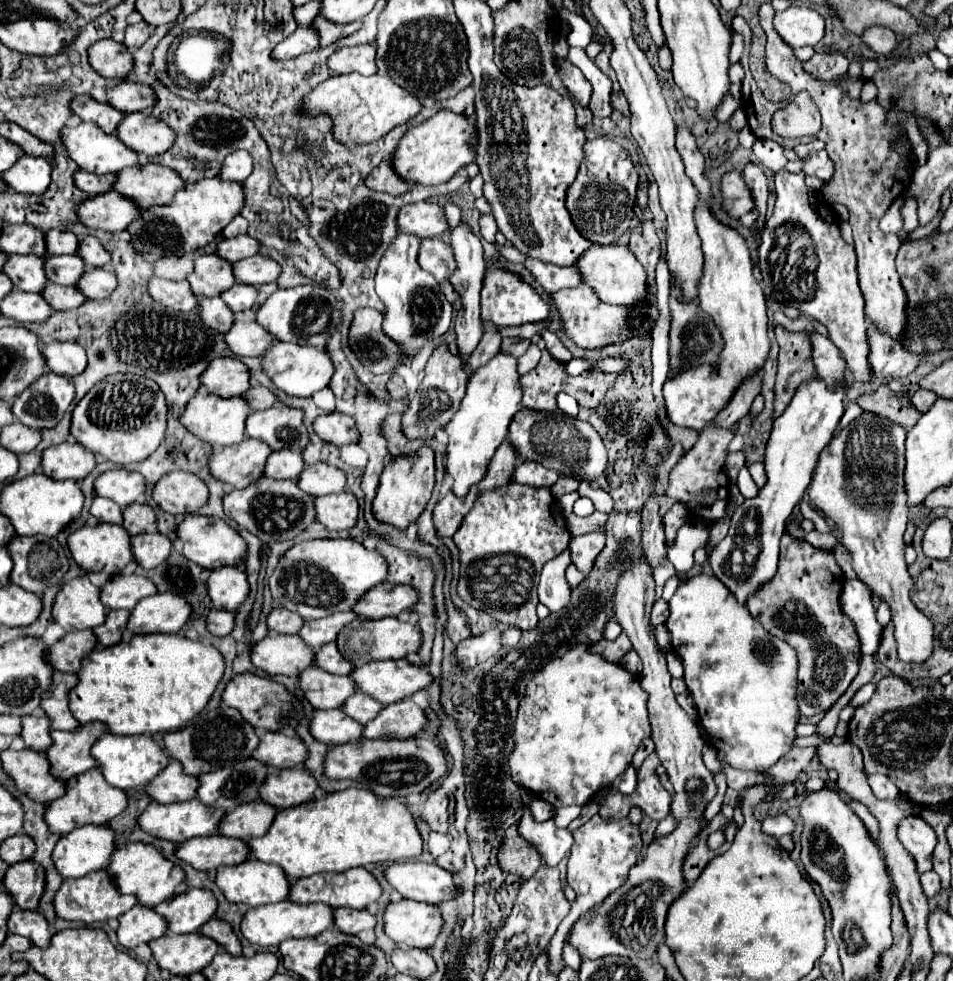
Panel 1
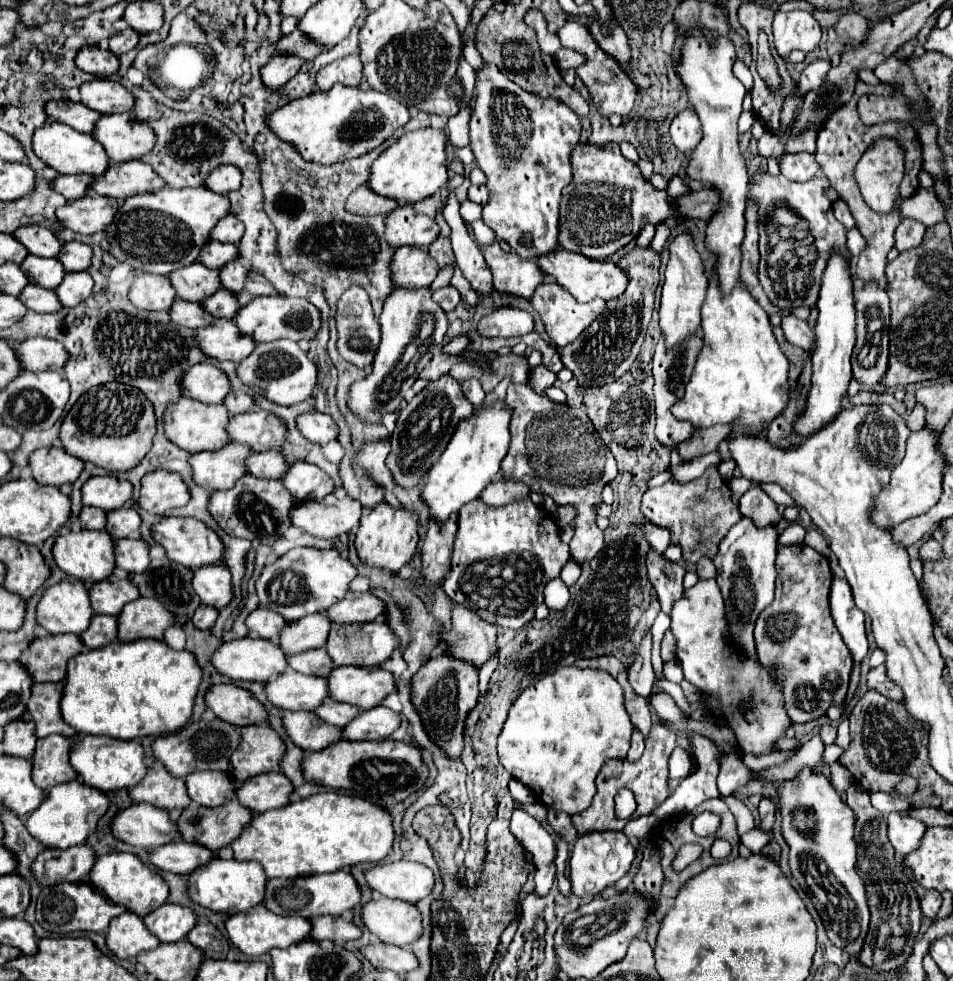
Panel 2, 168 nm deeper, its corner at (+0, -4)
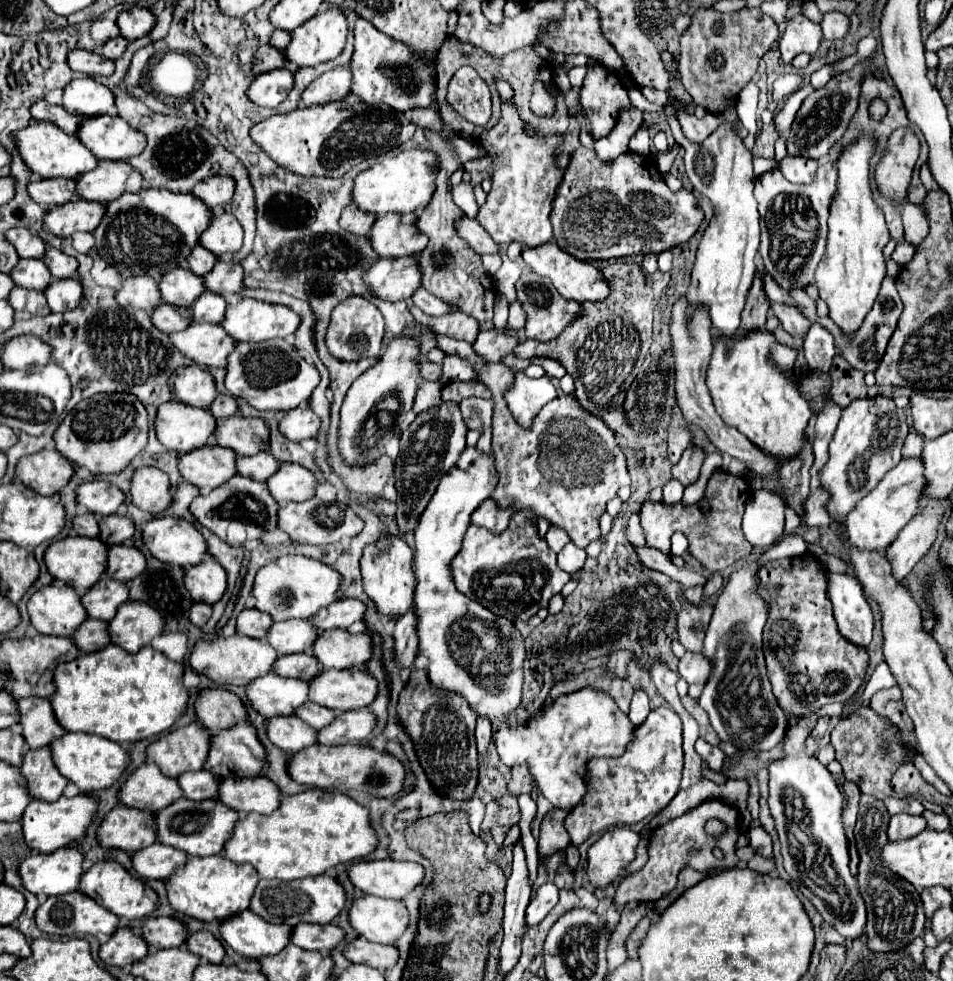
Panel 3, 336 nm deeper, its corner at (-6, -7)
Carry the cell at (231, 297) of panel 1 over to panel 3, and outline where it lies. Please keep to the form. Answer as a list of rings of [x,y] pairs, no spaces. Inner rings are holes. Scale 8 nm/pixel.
[[[206,290],[206,292],[204,292],[204,294],[194,302],[194,306],[192,306],[194,322],[220,324],[220,322],[224,320],[226,306],[228,306],[228,302],[224,300],[224,296]]]

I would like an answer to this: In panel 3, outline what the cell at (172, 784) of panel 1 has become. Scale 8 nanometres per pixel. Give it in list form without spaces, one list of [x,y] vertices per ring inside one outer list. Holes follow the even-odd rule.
[[[148,762],[136,772],[132,772],[118,792],[118,798],[124,806],[146,810],[152,814],[170,806],[182,796],[184,794],[178,782],[166,778],[162,770],[154,766],[154,762]]]

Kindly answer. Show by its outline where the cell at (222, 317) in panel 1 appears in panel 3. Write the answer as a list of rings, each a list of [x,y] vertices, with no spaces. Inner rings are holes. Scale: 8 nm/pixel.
[[[160,304],[154,314],[152,314],[152,322],[154,326],[158,326],[162,332],[172,334],[172,332],[180,332],[186,330],[192,324],[192,314],[190,310],[178,310],[178,306],[170,306],[170,304]]]

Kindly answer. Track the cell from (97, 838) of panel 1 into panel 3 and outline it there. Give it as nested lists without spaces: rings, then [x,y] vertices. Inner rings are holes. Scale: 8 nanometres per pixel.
[[[72,846],[50,854],[32,854],[20,864],[20,876],[24,886],[36,896],[66,894],[80,884],[84,874],[82,860],[82,852]]]

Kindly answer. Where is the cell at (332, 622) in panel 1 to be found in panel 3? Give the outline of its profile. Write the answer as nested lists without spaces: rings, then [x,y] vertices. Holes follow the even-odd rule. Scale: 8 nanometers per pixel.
[[[310,620],[276,622],[268,634],[268,642],[278,652],[278,656],[310,652],[316,638],[318,638],[318,630],[312,626]]]

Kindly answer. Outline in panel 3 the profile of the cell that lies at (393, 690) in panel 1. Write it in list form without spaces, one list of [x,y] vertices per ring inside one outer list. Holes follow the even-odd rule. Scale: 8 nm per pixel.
[[[324,670],[318,678],[310,680],[310,700],[336,712],[366,708],[374,702],[376,696],[378,696],[378,680],[366,670]]]

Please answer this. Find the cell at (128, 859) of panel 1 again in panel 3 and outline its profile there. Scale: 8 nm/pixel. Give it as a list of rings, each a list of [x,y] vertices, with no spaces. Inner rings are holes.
[[[112,860],[98,862],[88,872],[84,872],[78,890],[82,890],[90,898],[94,898],[100,906],[104,906],[106,910],[118,914],[124,920],[140,920],[140,918],[146,918],[150,912],[154,912],[160,906],[158,894],[148,884],[142,884],[140,878],[132,876],[122,864],[112,862]]]

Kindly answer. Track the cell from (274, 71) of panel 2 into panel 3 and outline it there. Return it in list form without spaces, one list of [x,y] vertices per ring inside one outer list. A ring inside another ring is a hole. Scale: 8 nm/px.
[[[288,68],[258,74],[248,90],[250,100],[264,108],[276,108],[292,90],[294,74]]]

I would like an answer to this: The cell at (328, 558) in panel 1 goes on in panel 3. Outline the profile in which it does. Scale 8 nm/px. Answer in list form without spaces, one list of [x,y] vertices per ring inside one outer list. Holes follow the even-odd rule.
[[[298,554],[280,556],[278,560],[266,564],[258,570],[254,582],[254,598],[256,608],[274,618],[274,622],[290,620],[290,618],[312,618],[320,608],[330,606],[338,600],[338,590],[342,586],[342,574],[332,566]]]

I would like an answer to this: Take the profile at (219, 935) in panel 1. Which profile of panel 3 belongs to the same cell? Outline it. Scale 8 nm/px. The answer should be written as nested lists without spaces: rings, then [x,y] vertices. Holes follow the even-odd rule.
[[[210,932],[190,934],[188,940],[186,940],[186,946],[188,946],[188,950],[192,950],[192,954],[198,954],[212,964],[222,964],[224,956],[226,956],[226,950],[224,950],[222,942],[216,940]]]

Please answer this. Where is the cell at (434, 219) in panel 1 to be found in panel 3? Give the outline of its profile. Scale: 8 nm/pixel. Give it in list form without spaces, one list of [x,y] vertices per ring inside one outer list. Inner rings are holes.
[[[398,214],[378,216],[370,230],[370,240],[374,242],[374,250],[386,258],[414,256],[428,246],[426,234],[416,224],[402,224]]]

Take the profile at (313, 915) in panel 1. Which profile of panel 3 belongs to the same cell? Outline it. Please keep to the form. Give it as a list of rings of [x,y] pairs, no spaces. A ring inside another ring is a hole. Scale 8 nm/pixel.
[[[244,910],[242,914],[224,920],[220,934],[240,956],[258,960],[280,954],[290,944],[292,930],[292,926],[274,926],[258,918],[258,914]]]

